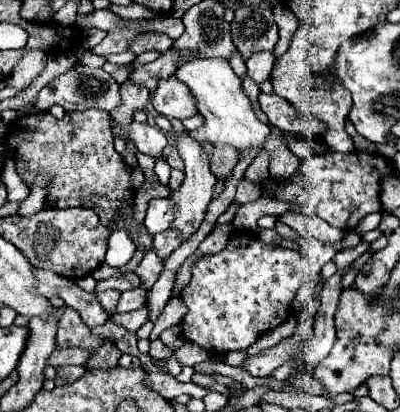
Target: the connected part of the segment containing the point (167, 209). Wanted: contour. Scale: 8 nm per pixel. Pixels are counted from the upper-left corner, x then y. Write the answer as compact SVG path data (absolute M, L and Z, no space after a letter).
M152 199L148 203L148 209L146 209L144 225L152 235L168 229L168 225L172 225L172 201Z

